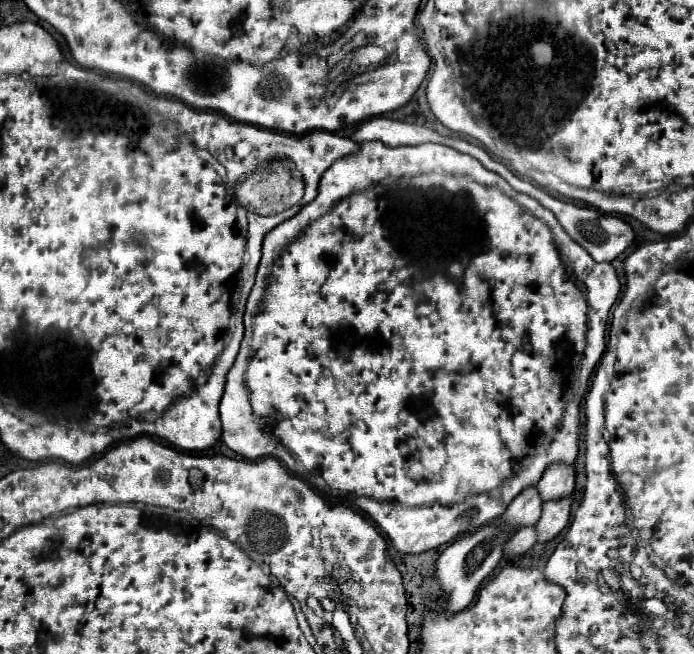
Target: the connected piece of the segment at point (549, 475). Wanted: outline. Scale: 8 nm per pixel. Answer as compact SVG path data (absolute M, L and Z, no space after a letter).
M550 465L542 479L538 481L536 489L542 501L554 501L570 497L574 491L574 467L568 465Z

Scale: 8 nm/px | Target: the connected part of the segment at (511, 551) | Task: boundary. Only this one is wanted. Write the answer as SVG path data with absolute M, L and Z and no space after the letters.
M524 527L518 529L516 535L512 535L504 547L504 555L512 557L512 555L522 555L526 553L532 545L536 543L536 529L534 527Z

